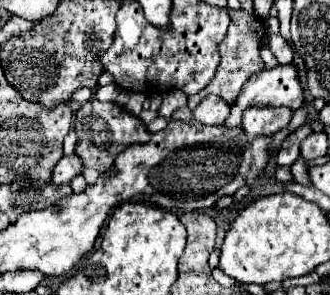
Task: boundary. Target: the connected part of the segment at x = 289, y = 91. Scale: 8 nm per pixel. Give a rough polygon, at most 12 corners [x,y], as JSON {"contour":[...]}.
{"contour":[[276,65],[242,87],[226,127],[258,105],[304,103],[298,65]]}

